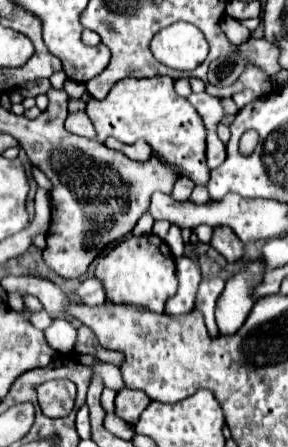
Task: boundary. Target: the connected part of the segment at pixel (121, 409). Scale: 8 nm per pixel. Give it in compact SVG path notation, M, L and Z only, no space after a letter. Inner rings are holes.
M123 388L123 390L119 390L117 402L115 402L117 416L123 418L127 424L135 424L149 402L151 400L149 400L149 396L145 396L145 392Z

